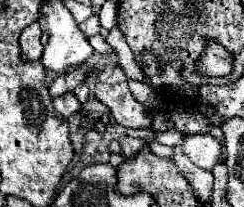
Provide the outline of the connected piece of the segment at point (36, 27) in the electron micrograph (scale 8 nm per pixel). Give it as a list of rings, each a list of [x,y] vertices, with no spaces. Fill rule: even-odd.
[[[38,22],[30,24],[30,26],[28,26],[28,28],[24,28],[24,32],[20,34],[22,58],[24,58],[26,62],[40,60],[40,56],[42,56],[42,44],[40,44],[40,36],[42,36],[42,30],[40,30],[40,24],[38,24]]]

